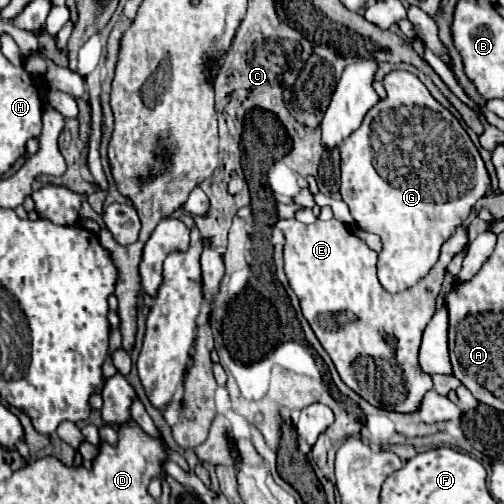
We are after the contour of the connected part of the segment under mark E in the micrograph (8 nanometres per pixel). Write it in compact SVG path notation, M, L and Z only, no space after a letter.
M290 218L280 219L276 226L282 229L286 237L284 271L290 281L290 287L298 295L302 315L308 319L318 341L330 355L342 381L374 407L394 413L414 413L416 407L420 407L420 399L432 389L432 377L420 371L420 363L418 363L420 339L424 327L428 325L428 321L436 311L436 299L444 283L446 267L450 259L468 243L468 227L464 223L456 227L456 231L442 245L438 263L414 287L404 289L400 293L388 293L376 277L378 253L372 251L360 237L350 233L340 221L318 219L312 225L304 225L298 219Z

